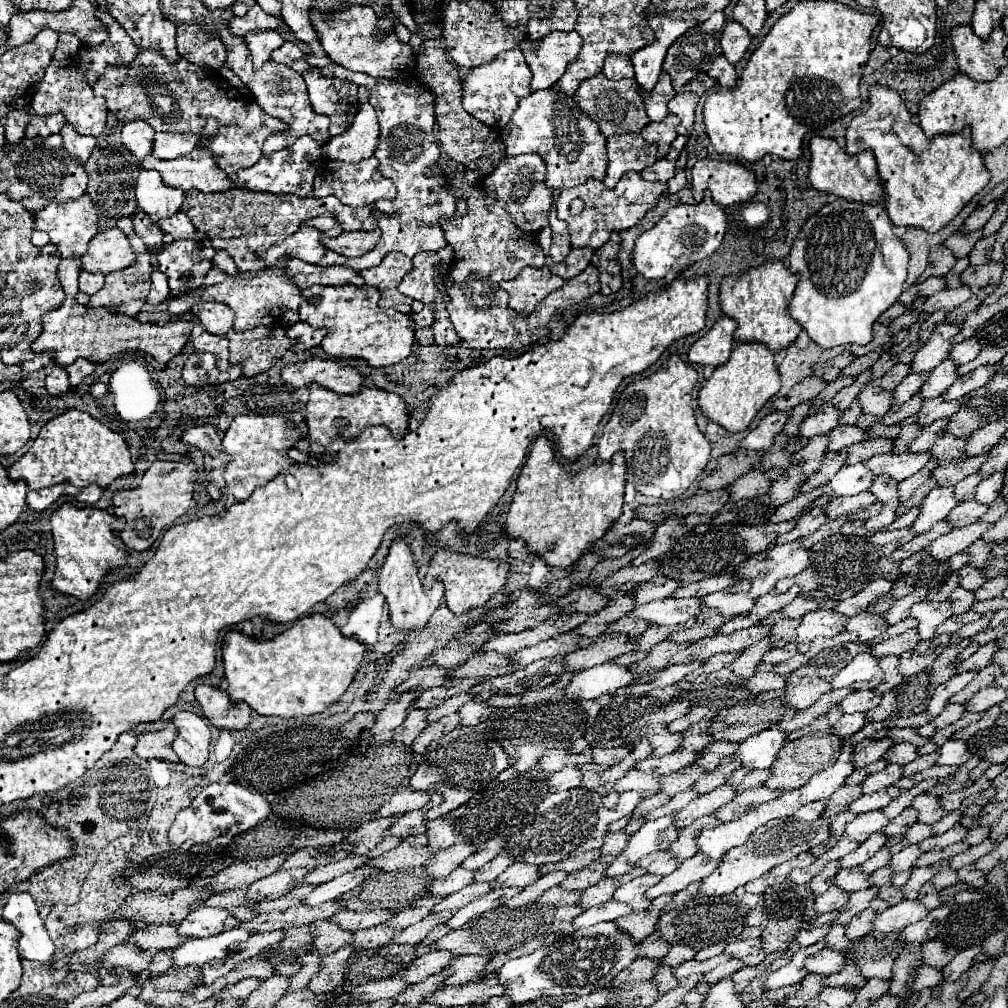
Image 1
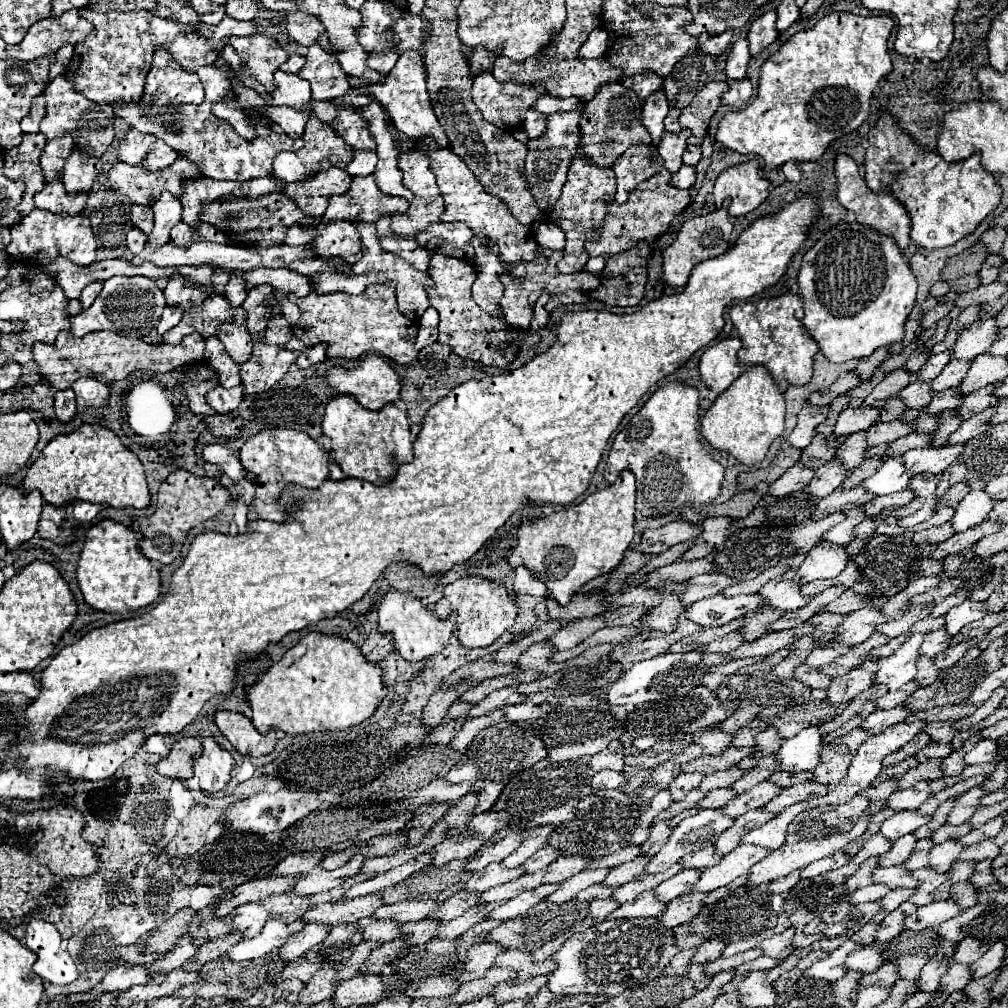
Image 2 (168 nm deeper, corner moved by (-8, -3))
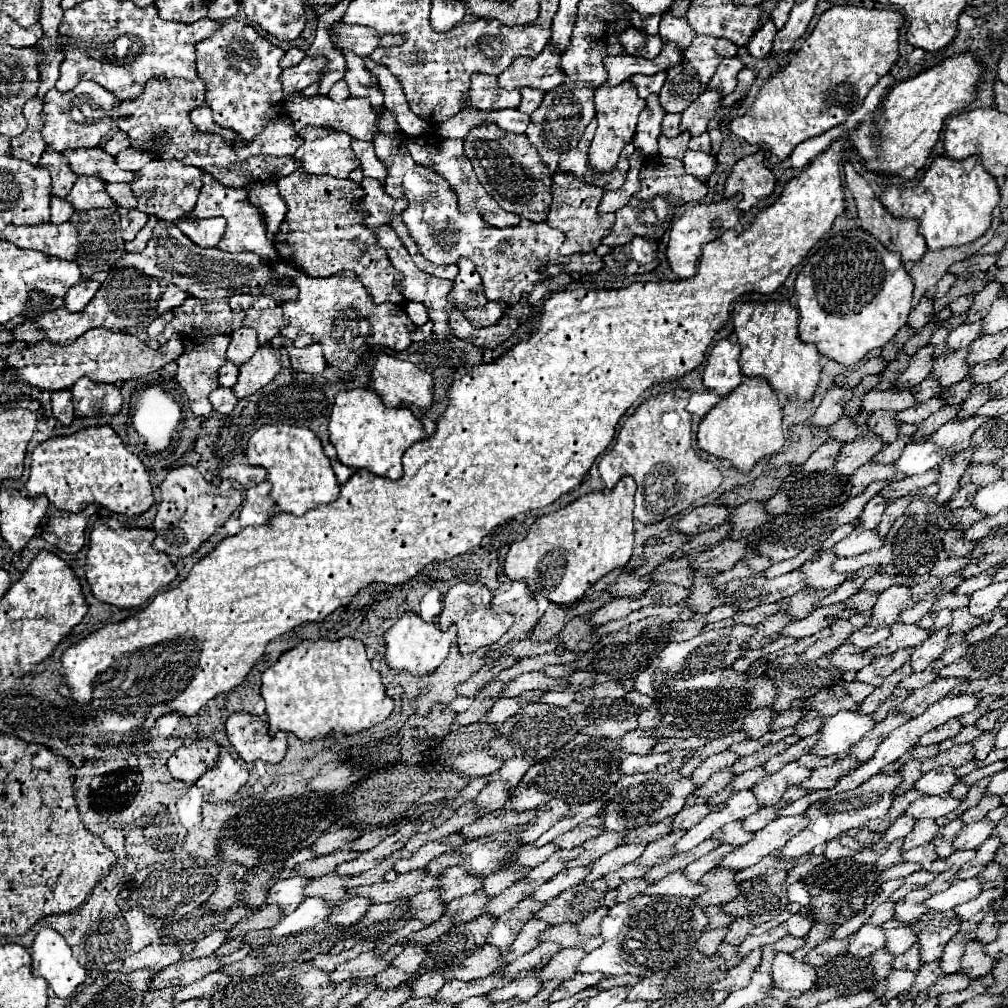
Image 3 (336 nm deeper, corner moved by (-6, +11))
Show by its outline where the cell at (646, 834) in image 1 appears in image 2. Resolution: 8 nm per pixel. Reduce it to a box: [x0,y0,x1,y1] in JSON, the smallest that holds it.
[645,810,733,874]

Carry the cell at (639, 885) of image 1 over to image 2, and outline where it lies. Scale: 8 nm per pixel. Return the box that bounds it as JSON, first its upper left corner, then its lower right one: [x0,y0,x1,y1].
[653,870,699,902]

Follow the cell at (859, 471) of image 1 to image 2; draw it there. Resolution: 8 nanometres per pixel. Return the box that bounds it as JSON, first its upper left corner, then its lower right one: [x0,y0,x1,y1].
[859,458,911,496]

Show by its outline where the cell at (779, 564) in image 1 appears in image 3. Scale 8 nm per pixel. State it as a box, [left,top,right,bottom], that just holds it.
[833,526,885,558]

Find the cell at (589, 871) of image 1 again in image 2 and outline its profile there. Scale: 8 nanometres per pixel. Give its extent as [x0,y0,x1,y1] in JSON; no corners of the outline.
[601,856,649,888]

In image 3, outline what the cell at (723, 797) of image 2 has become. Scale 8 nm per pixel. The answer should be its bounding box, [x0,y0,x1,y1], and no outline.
[729,768,767,790]

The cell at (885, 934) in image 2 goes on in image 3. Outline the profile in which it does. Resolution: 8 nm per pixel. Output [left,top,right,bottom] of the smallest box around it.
[895,888,929,922]

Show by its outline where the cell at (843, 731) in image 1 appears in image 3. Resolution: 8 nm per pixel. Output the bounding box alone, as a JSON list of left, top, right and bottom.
[895,678,965,716]

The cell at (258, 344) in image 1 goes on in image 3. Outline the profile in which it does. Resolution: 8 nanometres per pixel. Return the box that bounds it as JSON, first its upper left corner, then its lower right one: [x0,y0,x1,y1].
[233,346,281,398]

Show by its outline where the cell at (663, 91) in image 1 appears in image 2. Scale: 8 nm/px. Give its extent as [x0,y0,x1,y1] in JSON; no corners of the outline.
[665,106,681,132]

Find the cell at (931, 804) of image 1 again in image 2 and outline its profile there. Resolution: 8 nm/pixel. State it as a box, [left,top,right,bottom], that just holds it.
[947,788,985,824]

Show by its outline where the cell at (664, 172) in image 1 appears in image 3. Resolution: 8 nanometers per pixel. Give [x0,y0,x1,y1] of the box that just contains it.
[683,150,717,180]

